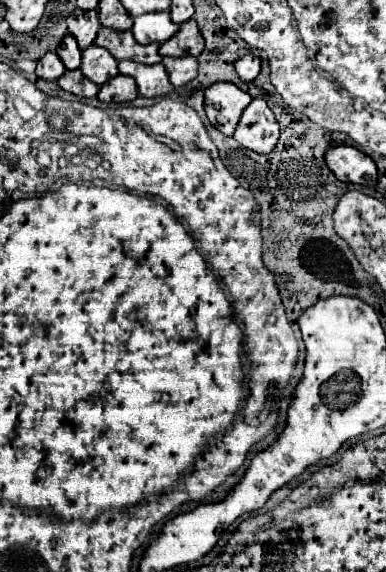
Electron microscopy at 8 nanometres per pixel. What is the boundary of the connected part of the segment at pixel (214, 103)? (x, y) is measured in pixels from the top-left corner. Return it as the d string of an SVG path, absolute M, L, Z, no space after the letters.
M218 82L206 88L206 116L226 136L232 136L242 110L252 102L252 96L234 84Z

